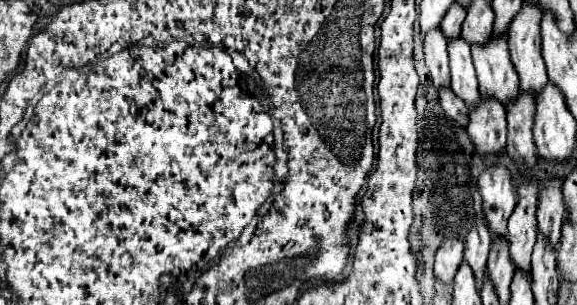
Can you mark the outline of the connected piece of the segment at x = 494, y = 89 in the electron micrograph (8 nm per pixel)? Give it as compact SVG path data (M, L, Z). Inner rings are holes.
M491 37L485 47L471 47L471 53L473 65L477 69L481 97L499 101L507 109L507 105L519 95L519 79L509 61L507 37Z

